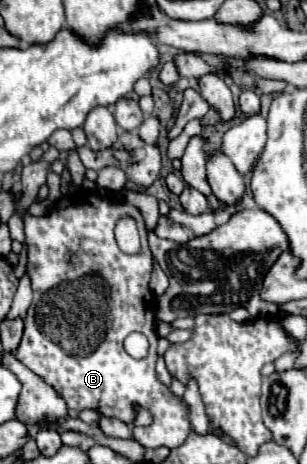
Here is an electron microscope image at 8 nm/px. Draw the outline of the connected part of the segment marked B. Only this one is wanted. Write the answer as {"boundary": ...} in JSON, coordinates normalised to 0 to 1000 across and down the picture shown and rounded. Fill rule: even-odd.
{"boundary":[[[254,416],[254,425],[208,425],[182,446],[137,468],[104,468],[78,459],[78,498],[91,532],[91,593],[104,601],[104,657],[78,688],[78,726],[52,752],[52,774],[163,825],[202,856],[221,877],[241,886],[300,881],[339,899],[371,899],[404,912],[430,912],[456,881],[482,881],[495,912],[482,920],[436,920],[436,946],[469,963],[586,963],[625,929],[612,903],[612,877],[599,860],[573,856],[547,834],[534,834],[502,800],[508,787],[508,683],[502,683],[502,636],[482,619],[495,588],[495,545],[476,519],[476,489],[456,455],[417,438],[358,438],[306,416]],[[391,468],[430,468],[450,485],[463,515],[463,541],[450,550],[410,550],[384,537],[371,515],[371,489]],[[430,713],[456,713],[489,735],[489,756],[469,774],[436,774],[404,756],[404,731]]]}

